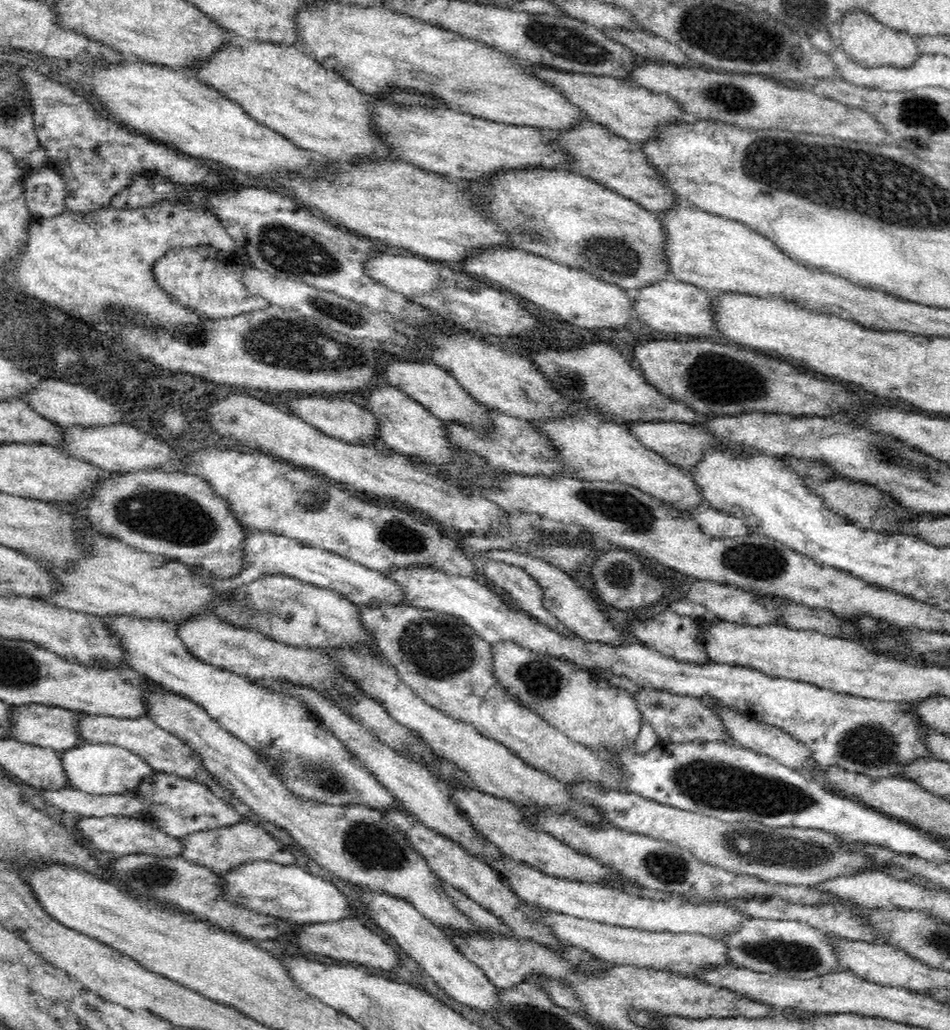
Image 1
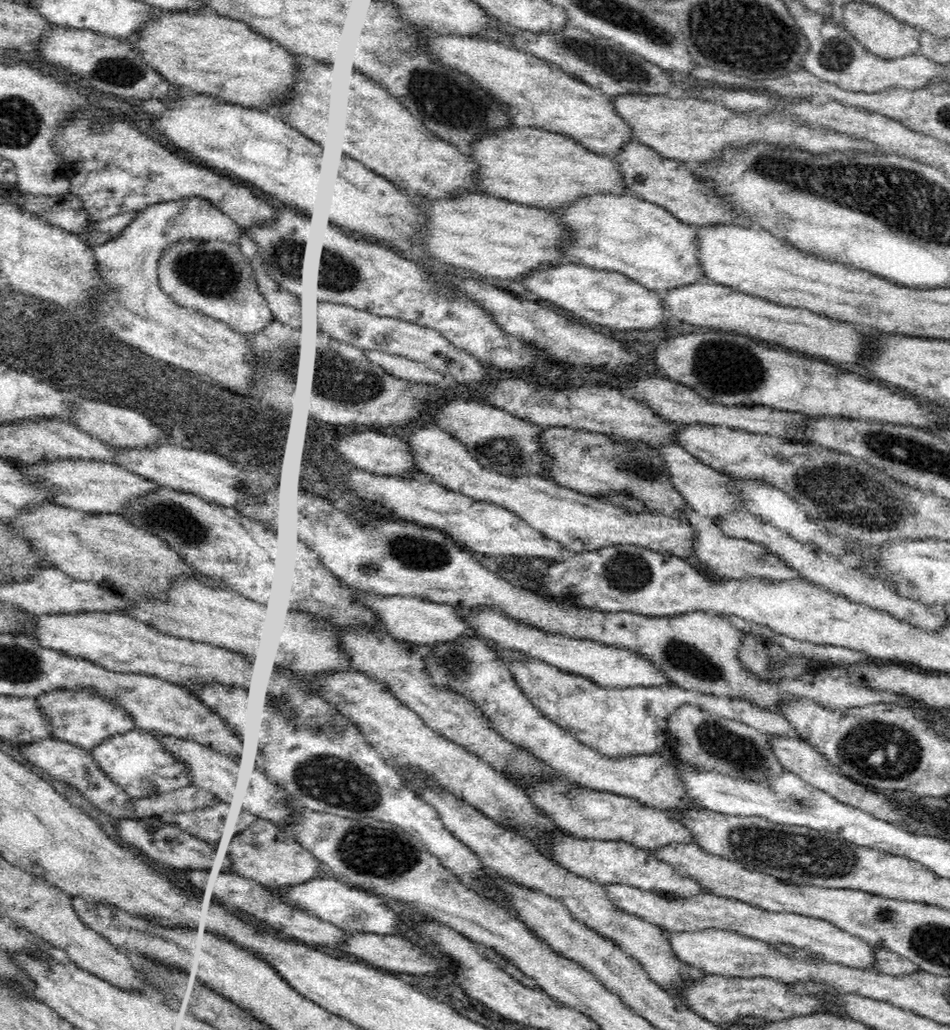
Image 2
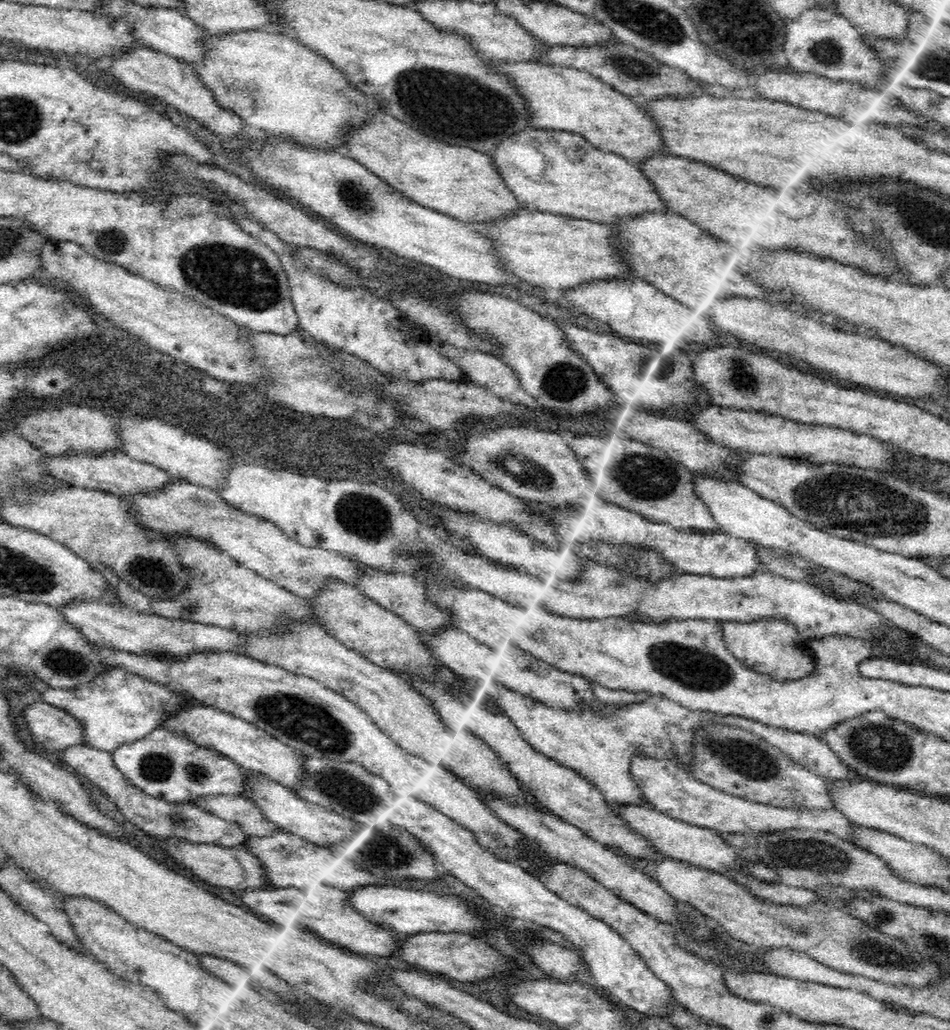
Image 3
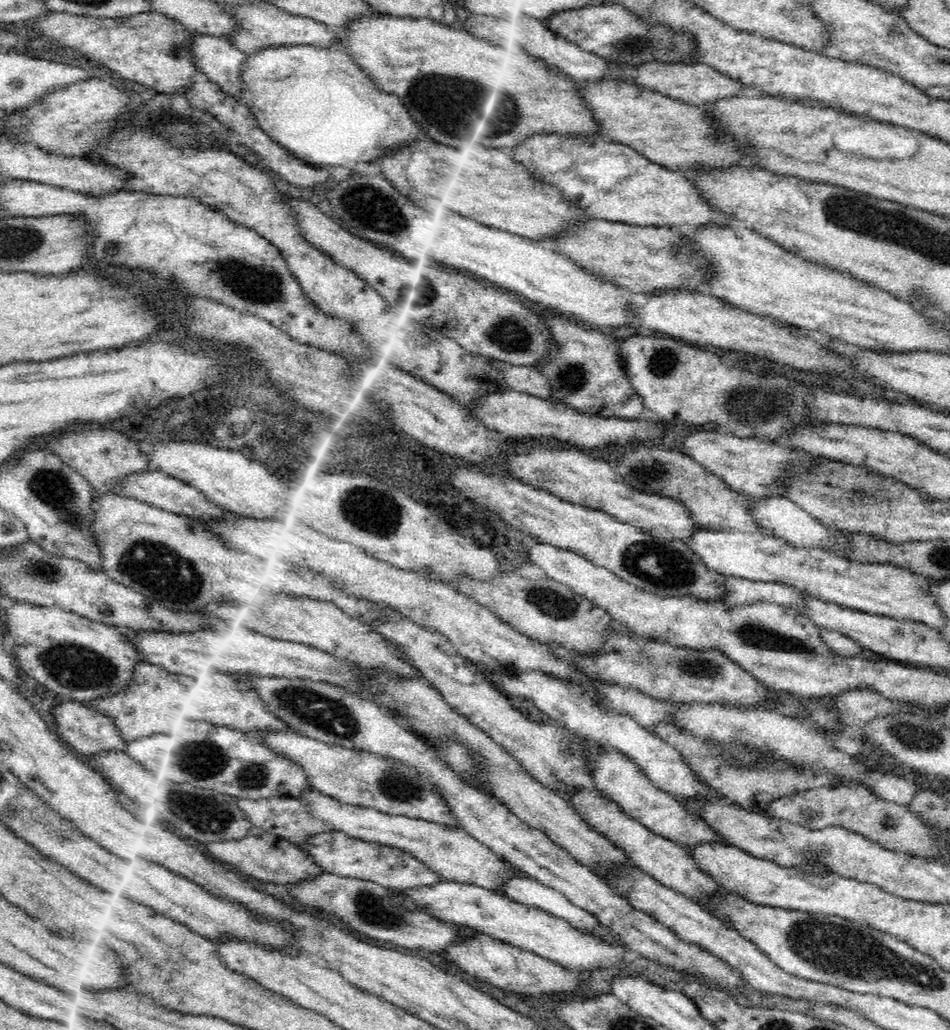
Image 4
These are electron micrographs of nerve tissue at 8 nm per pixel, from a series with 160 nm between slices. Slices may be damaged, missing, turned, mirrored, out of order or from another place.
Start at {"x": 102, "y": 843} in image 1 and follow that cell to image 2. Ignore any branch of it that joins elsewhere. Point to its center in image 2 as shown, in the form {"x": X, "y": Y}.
{"x": 155, "y": 838}

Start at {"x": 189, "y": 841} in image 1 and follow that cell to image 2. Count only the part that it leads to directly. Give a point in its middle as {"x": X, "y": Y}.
{"x": 268, "y": 853}

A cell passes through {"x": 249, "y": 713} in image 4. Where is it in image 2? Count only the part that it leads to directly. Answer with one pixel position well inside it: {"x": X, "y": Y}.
{"x": 85, "y": 717}

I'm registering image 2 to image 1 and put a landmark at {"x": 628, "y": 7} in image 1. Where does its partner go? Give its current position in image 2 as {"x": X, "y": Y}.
{"x": 634, "y": 16}

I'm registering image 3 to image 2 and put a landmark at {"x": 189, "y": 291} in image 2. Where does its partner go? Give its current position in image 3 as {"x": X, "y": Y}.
{"x": 192, "y": 289}

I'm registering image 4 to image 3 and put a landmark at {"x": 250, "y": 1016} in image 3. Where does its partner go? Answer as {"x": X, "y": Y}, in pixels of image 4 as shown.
{"x": 246, "y": 1006}

